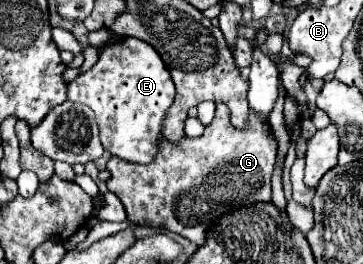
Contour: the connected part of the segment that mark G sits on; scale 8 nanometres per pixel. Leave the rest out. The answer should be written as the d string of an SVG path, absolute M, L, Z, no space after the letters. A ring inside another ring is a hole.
M216 104L216 118L206 126L200 138L184 138L180 144L164 140L160 156L152 164L128 164L116 156L108 160L108 190L120 196L128 220L138 226L168 228L202 246L212 222L242 204L258 204L272 200L270 178L276 162L276 142L270 132L250 116L246 132L238 132L230 124L226 104Z

